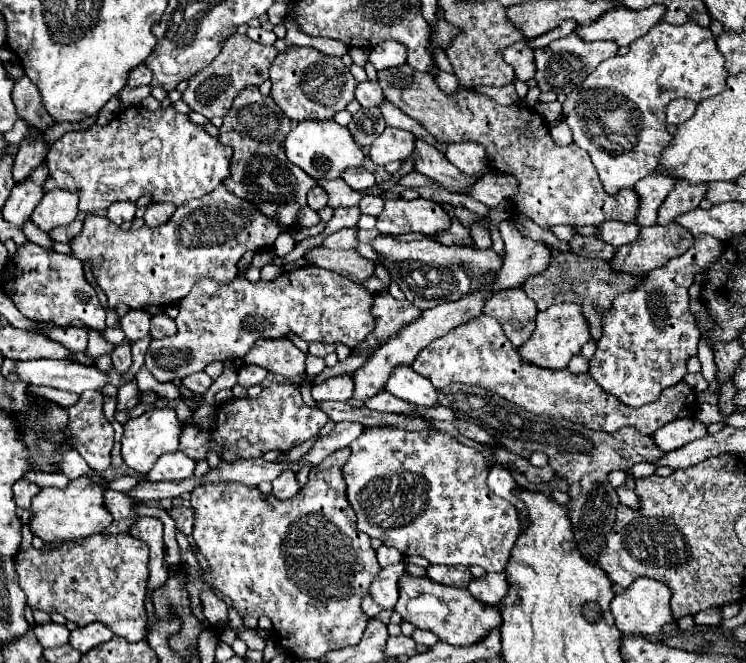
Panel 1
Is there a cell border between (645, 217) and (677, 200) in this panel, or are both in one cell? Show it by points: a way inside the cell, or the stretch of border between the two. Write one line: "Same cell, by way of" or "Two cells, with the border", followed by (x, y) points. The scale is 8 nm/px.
Two cells, with the border (656, 223), (659, 206), (661, 206), (661, 204), (665, 201), (665, 198), (671, 193), (671, 190), (673, 190), (673, 188), (675, 187), (675, 182)

